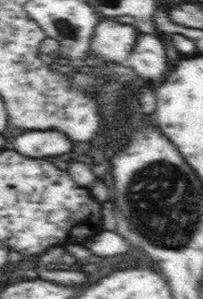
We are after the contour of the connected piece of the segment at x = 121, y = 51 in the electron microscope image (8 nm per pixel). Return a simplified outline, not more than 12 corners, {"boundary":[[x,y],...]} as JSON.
{"boundary":[[101,22],[92,36],[100,58],[124,62],[138,40],[134,25]]}

